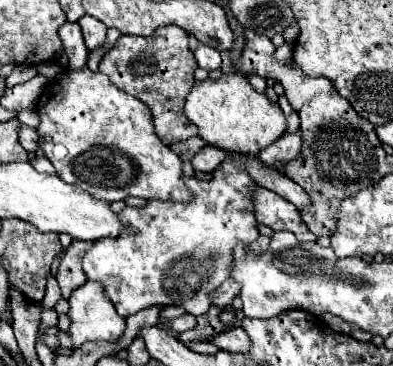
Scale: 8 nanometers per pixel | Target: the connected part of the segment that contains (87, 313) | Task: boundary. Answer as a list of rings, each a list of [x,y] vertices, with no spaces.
[[[86,282],[80,290],[74,290],[70,296],[70,328],[68,336],[72,338],[72,350],[82,346],[88,340],[118,342],[124,334],[126,322],[120,318],[102,292],[100,282]]]

